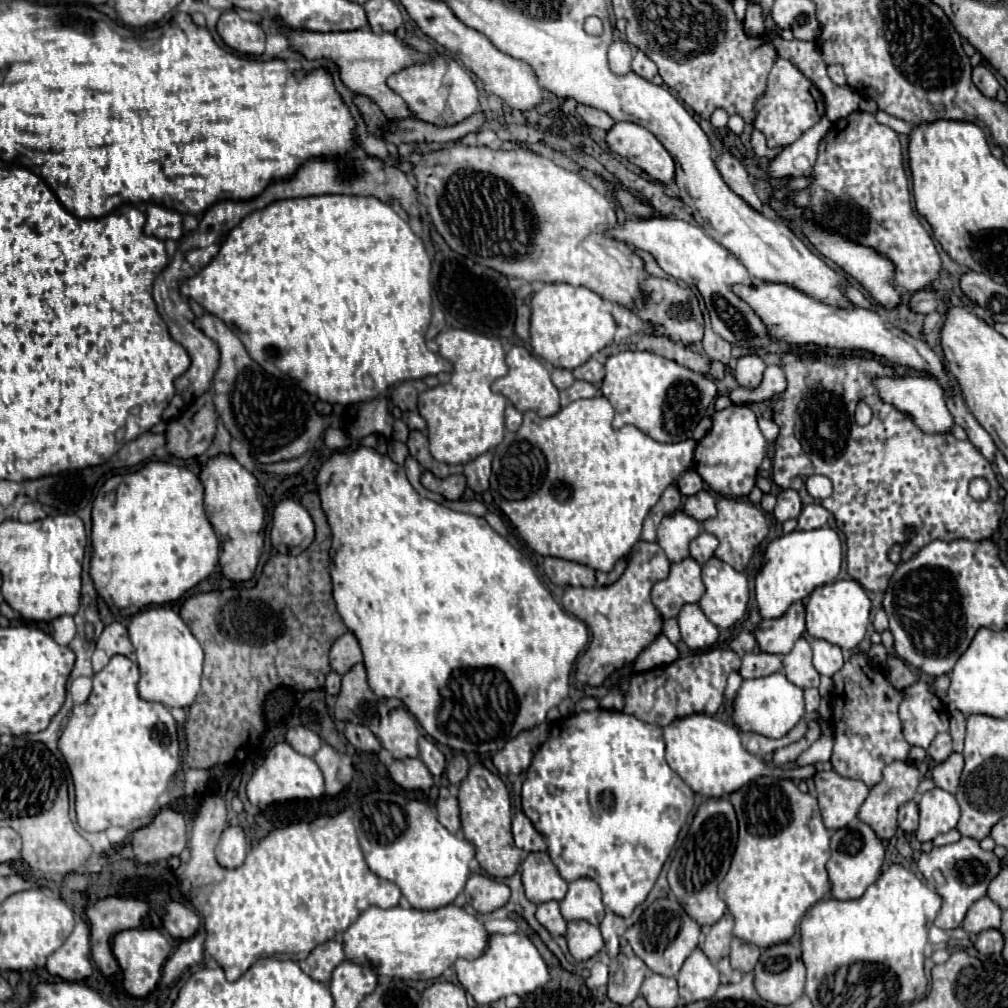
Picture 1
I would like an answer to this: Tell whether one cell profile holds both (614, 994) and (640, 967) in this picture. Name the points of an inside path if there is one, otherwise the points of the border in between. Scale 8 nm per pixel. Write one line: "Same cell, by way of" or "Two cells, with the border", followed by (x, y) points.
Same cell, by way of (630, 975), (635, 965)

